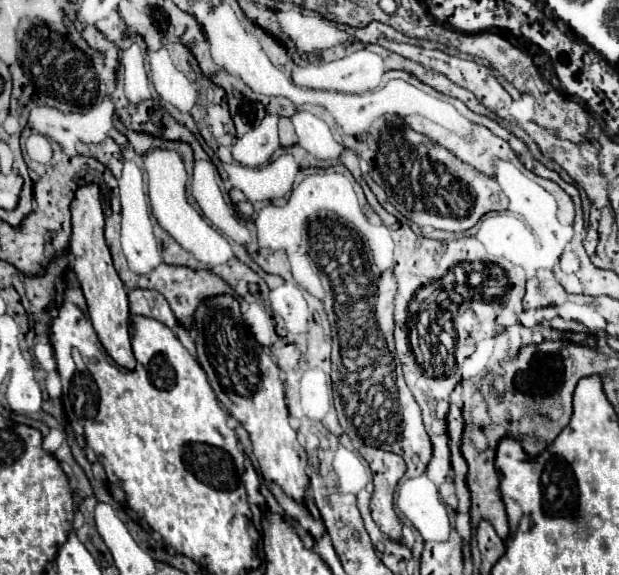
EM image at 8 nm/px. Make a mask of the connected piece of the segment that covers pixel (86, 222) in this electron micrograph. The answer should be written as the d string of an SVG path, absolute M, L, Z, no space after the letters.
M86 183L76 189L74 201L70 203L72 211L72 237L70 237L70 259L72 269L78 277L78 283L84 291L90 321L98 333L100 343L108 351L108 355L122 367L134 369L136 359L130 349L130 335L128 335L128 299L126 287L118 277L112 257L104 239L104 213L100 203L100 187L96 183Z

